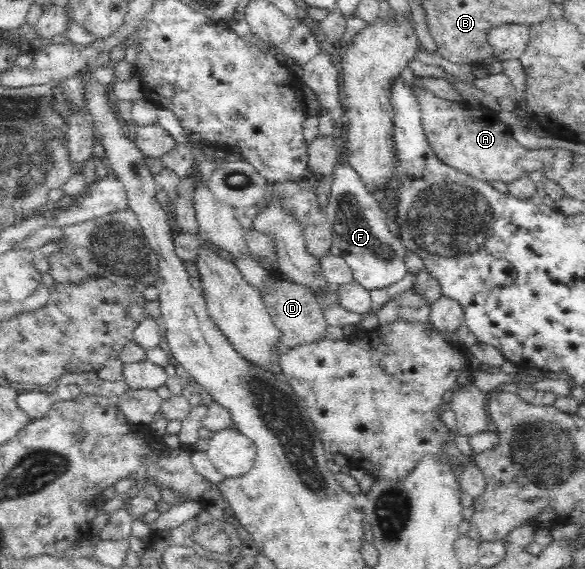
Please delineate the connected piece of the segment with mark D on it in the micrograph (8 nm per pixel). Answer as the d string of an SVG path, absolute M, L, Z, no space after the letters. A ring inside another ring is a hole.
M282 279L280 284L276 283L273 287L272 291L269 291L269 289L264 291L262 299L276 327L282 332L279 343L293 348L294 346L314 343L324 339L326 327L328 327L323 315L324 307L315 301L315 296L311 293L311 290L307 289L306 286Z

